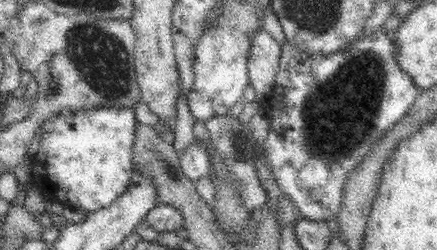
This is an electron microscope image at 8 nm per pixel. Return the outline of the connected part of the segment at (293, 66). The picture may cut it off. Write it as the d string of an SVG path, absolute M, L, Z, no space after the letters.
M378 28L369 34L366 34L361 40L354 40L343 51L334 54L314 54L310 55L299 50L291 43L284 42L280 49L279 69L276 74L274 88L271 96L264 103L264 113L269 117L268 134L263 144L266 157L268 157L271 172L275 177L276 183L280 188L282 195L288 200L292 200L297 211L297 222L299 221L331 221L331 218L339 221L340 213L342 213L342 198L345 192L345 179L358 167L366 157L370 157L370 151L382 143L384 138L393 127L400 123L406 117L406 113L410 111L410 107L416 103L419 90L414 86L413 81L408 74L403 73L399 69L396 62L396 48L394 48L394 39L392 35L386 34L382 28Z

